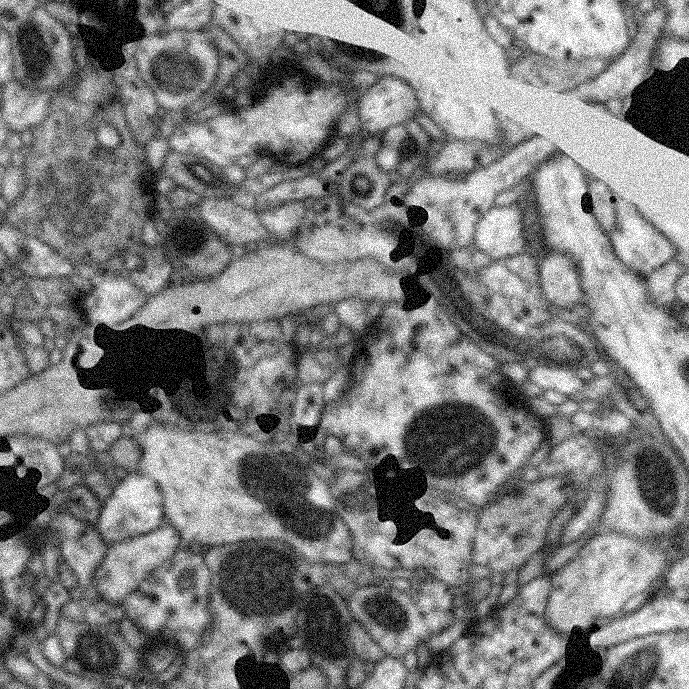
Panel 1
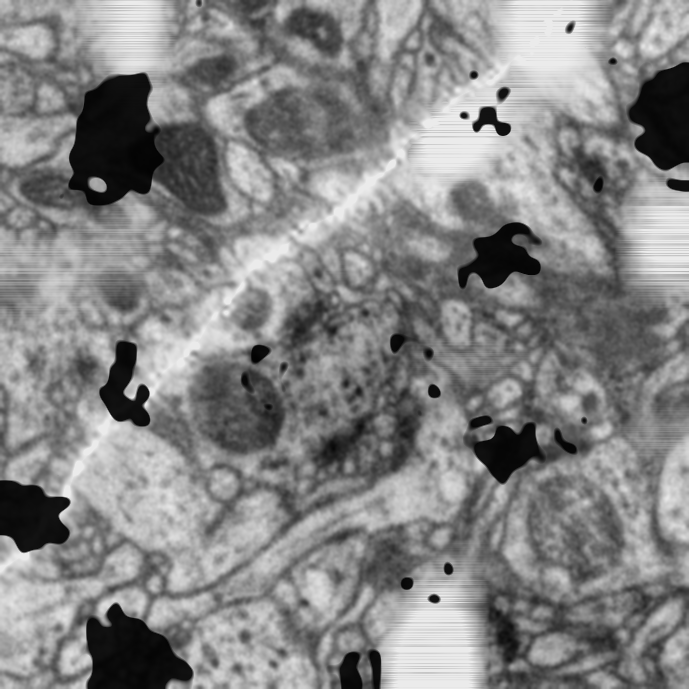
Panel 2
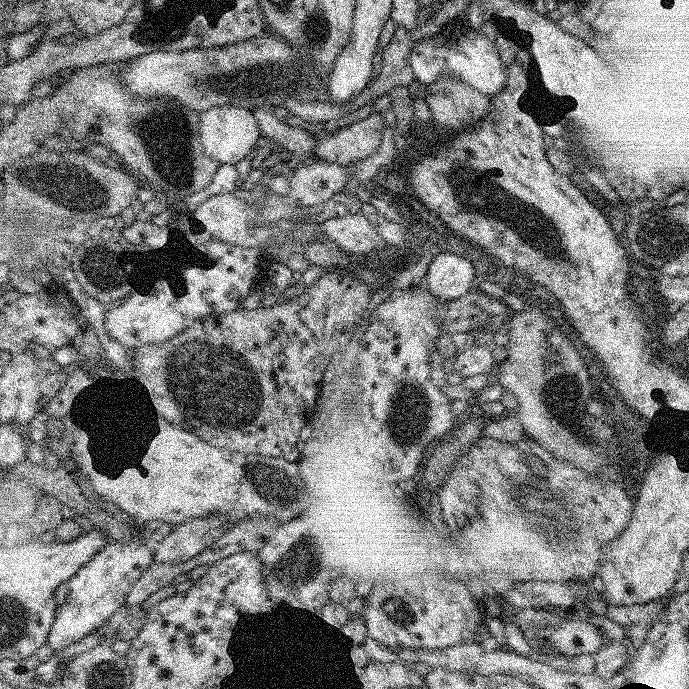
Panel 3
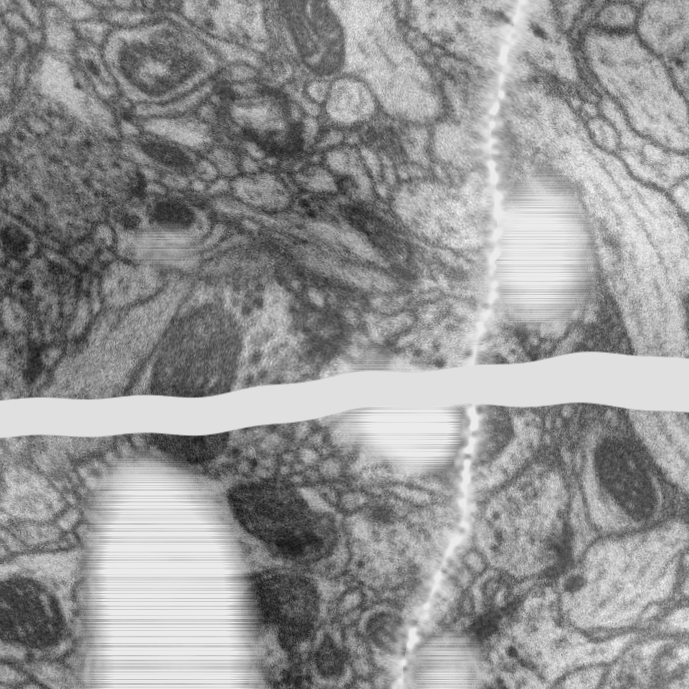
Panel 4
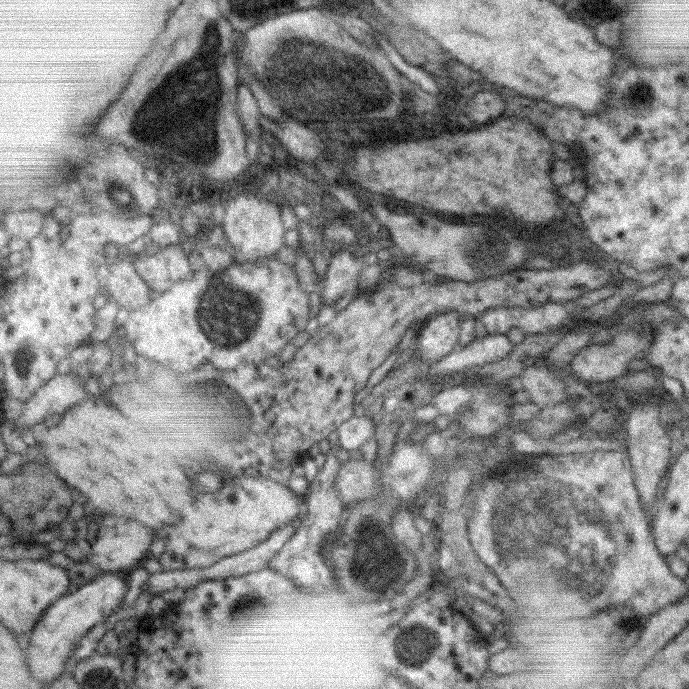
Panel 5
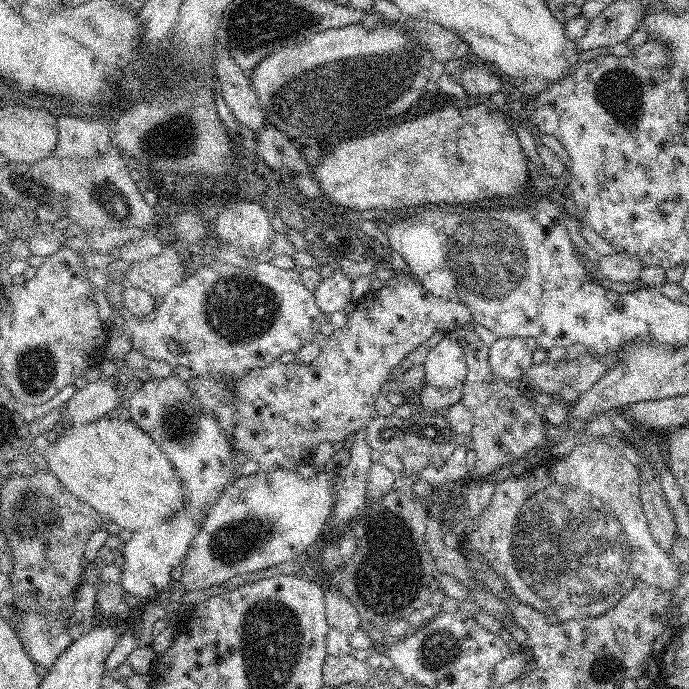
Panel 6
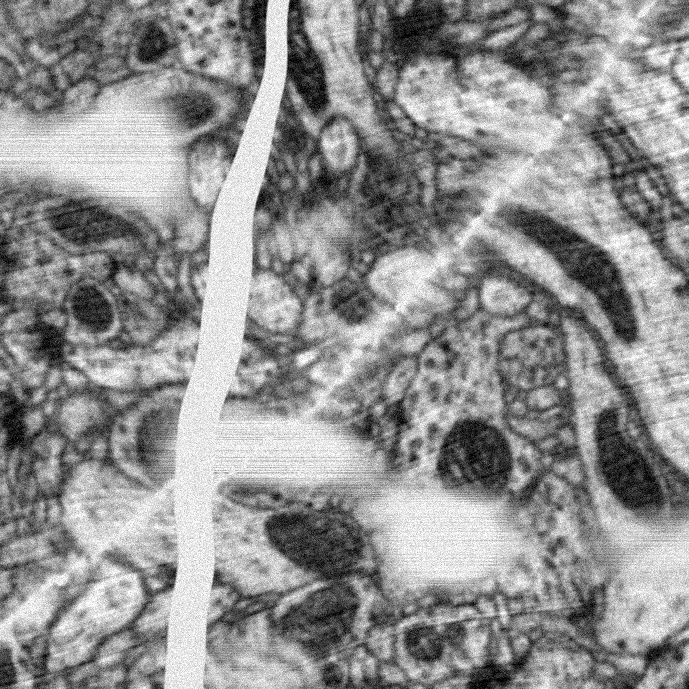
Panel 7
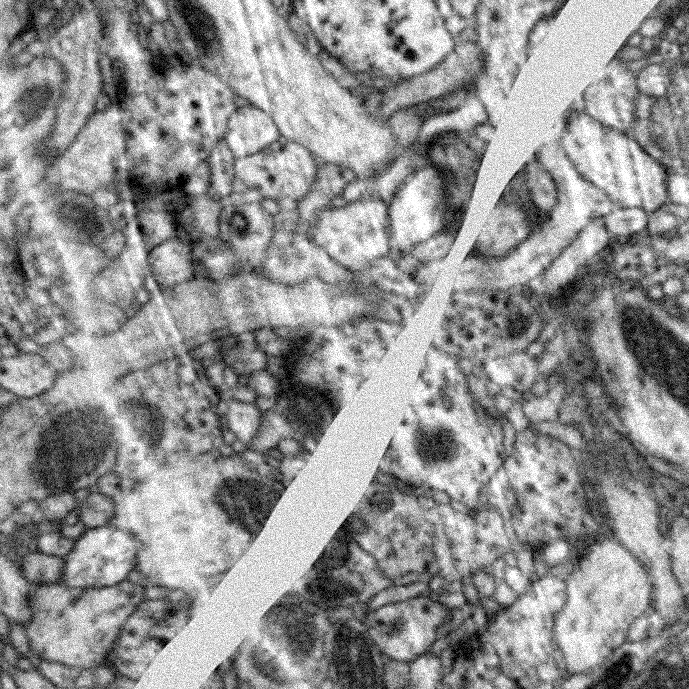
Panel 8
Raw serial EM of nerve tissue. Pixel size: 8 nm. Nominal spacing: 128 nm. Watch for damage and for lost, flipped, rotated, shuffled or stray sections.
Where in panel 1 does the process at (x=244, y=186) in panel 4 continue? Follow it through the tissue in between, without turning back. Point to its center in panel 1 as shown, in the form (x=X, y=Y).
(x=285, y=219)

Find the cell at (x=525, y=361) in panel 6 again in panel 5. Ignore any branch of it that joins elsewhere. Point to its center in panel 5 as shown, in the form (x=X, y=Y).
(x=490, y=350)

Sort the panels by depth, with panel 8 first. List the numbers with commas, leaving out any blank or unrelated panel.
8, 1, 4, 7, 3, 2, 5, 6

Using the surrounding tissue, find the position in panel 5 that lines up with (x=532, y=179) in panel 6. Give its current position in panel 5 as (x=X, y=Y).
(x=535, y=183)

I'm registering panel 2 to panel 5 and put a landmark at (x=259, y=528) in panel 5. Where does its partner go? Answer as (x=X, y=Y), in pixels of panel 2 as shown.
(x=274, y=535)

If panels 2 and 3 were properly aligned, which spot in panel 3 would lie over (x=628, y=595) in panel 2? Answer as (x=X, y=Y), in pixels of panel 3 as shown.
(x=618, y=595)

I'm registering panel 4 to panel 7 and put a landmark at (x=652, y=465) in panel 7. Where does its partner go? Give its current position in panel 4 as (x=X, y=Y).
(x=640, y=450)

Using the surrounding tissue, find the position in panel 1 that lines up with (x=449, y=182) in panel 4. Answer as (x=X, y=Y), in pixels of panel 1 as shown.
(x=456, y=174)

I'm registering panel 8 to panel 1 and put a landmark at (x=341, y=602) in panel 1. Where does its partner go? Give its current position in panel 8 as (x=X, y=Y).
(x=361, y=624)

